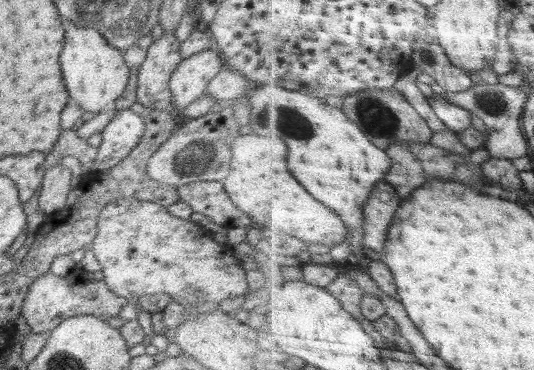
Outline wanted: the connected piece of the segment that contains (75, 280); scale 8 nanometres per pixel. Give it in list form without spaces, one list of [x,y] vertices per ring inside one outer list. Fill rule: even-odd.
[[[75,266],[66,276],[56,276],[51,271],[40,274],[29,285],[20,314],[31,332],[37,334],[52,331],[62,320],[75,315],[93,315],[106,321],[111,316],[118,316],[128,301],[109,290],[100,270],[90,272]]]

